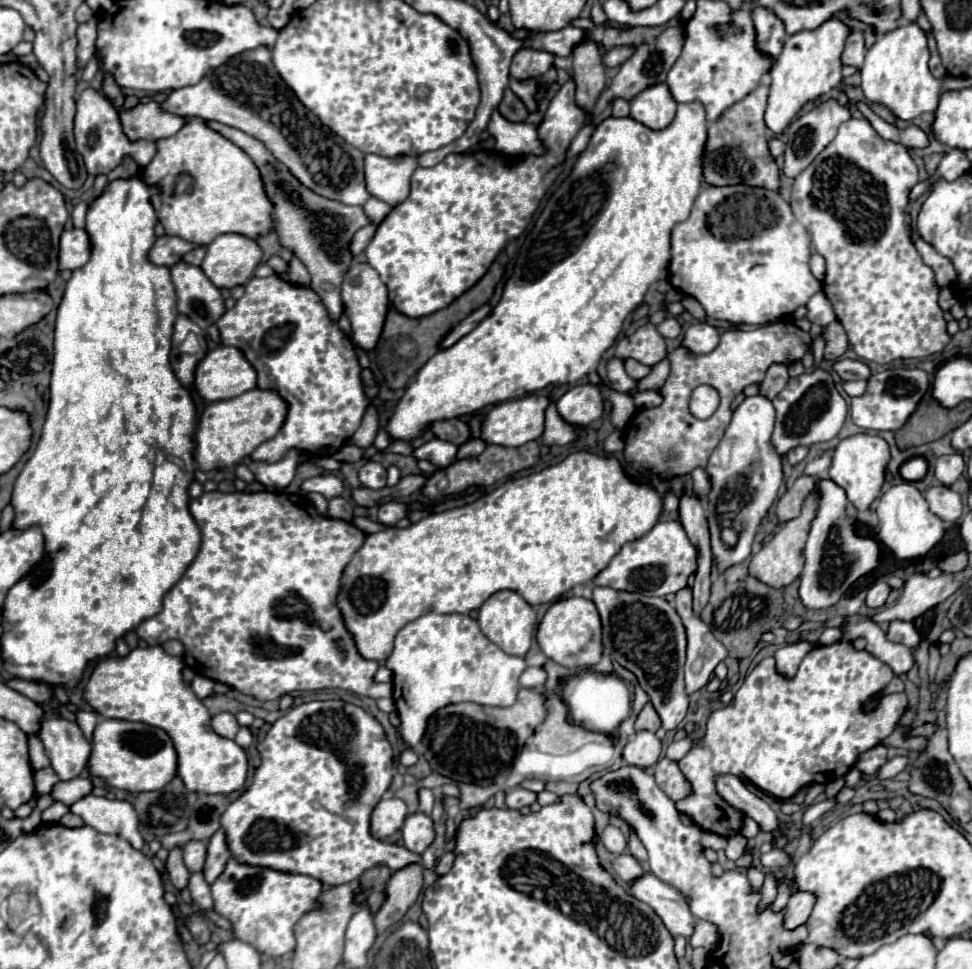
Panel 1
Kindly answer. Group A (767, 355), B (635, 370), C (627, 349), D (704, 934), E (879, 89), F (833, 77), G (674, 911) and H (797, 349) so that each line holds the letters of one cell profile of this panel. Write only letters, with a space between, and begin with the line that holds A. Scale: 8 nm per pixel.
A H
B
C
D
E
F
G

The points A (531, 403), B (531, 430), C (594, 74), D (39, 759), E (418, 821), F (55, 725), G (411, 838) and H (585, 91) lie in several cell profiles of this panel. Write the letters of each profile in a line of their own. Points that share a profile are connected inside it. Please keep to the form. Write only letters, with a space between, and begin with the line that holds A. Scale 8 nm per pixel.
A B
C H
D
E G
F

